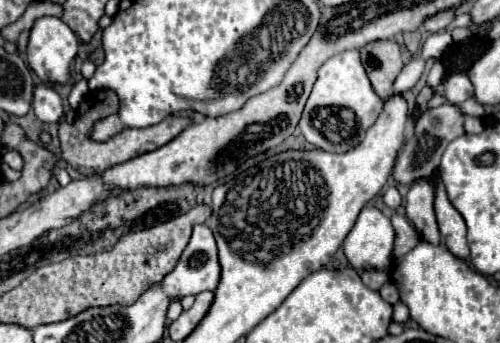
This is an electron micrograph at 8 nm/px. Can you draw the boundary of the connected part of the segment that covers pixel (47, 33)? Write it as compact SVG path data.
M44 16L44 18L38 18L34 22L26 54L28 54L28 64L36 72L40 82L68 84L68 80L70 80L70 64L72 64L76 52L78 52L78 38L60 18Z

